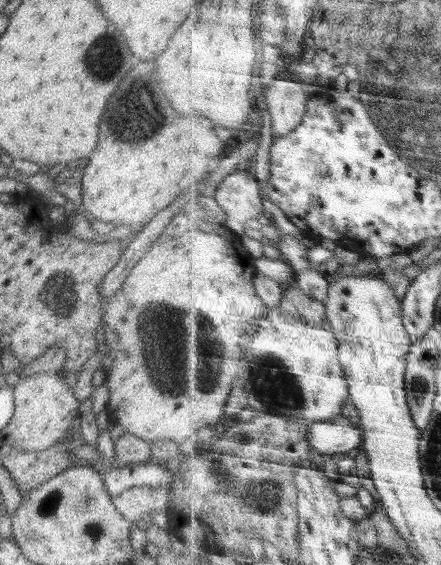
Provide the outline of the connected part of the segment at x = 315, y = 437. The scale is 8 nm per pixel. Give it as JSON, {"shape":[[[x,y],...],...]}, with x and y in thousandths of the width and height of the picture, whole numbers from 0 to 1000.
{"shape":[[[778,733],[762,742],[705,750],[703,781],[735,807],[787,807],[825,782],[823,759]]]}

